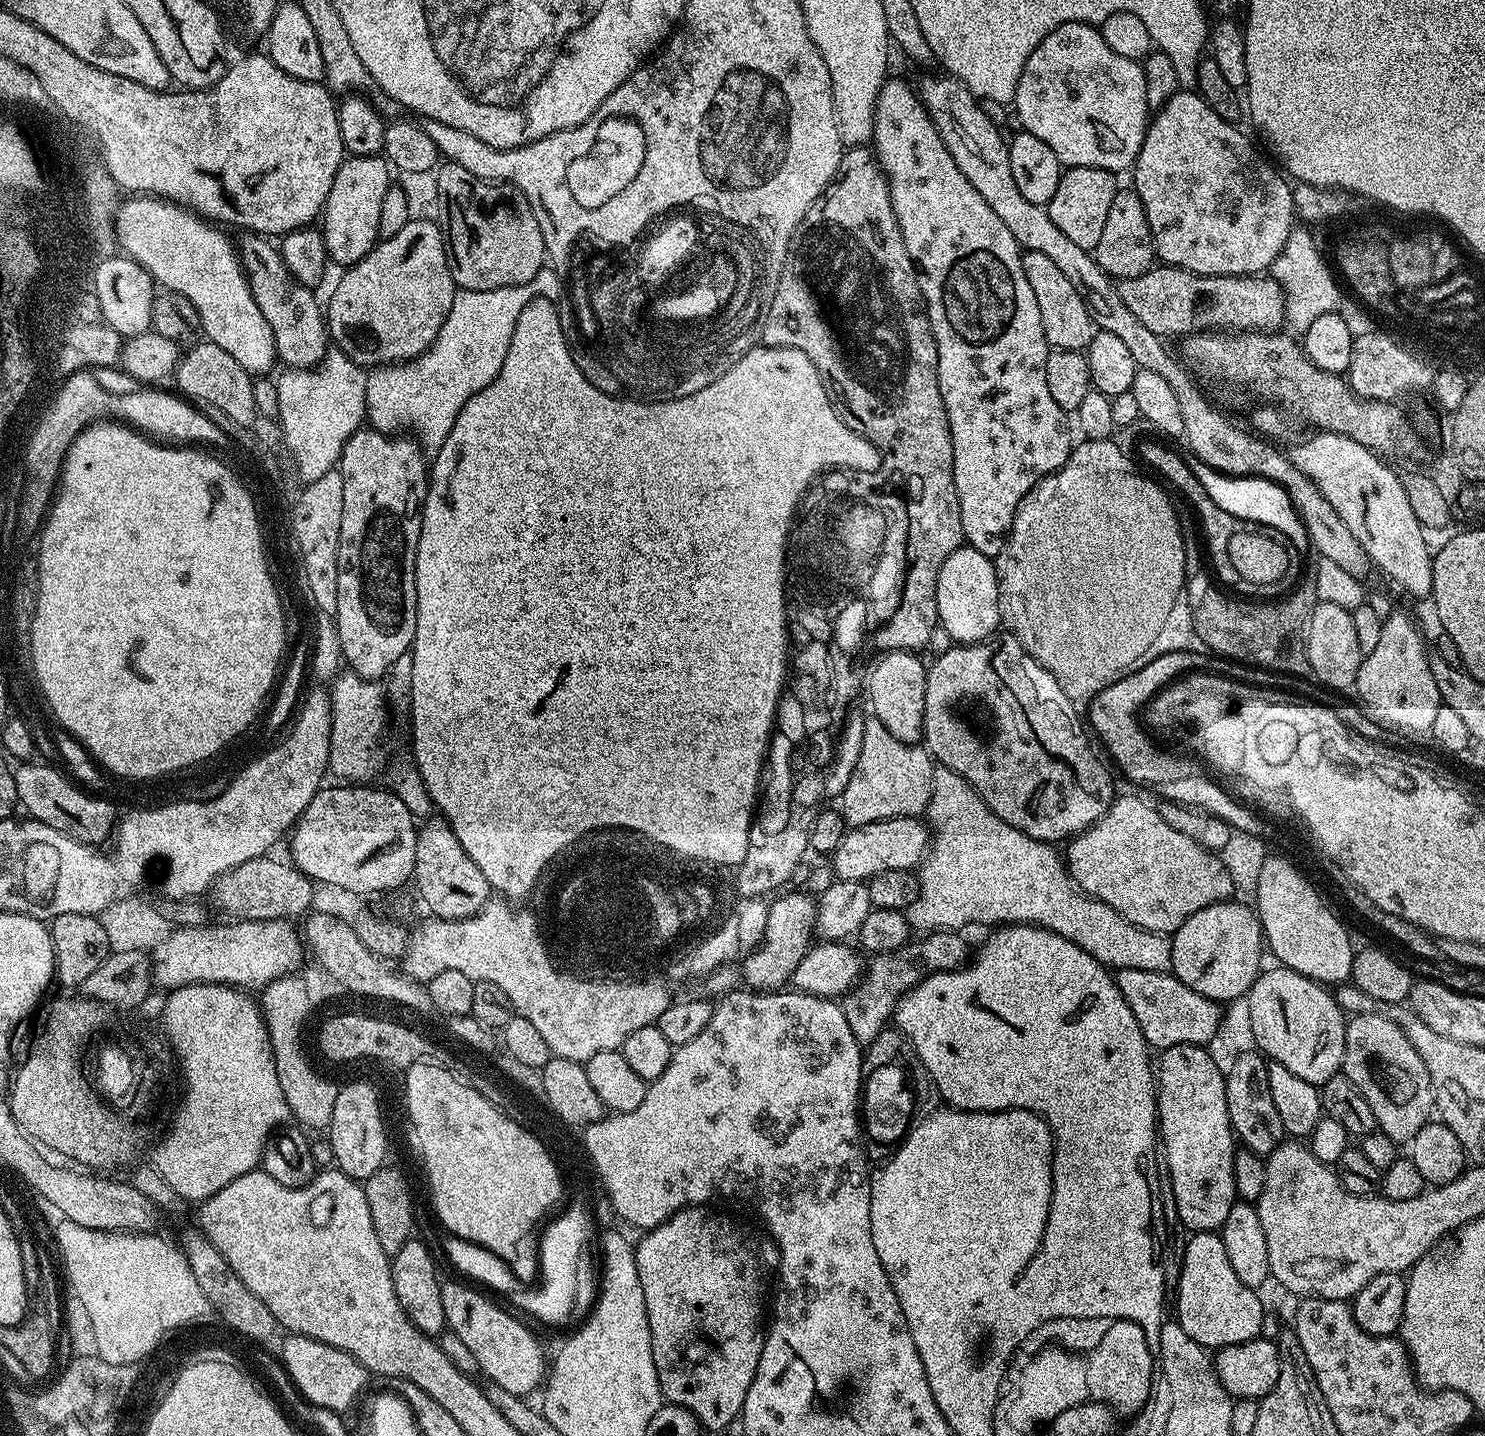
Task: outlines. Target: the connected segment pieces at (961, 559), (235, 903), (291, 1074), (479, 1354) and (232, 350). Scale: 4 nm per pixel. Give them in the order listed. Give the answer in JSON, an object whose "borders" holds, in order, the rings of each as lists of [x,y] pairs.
{"borders":[[[[961,546],[954,550],[954,554],[950,554],[950,558],[946,558],[946,562],[942,562],[942,570],[938,570],[938,582],[936,583],[936,601],[938,602],[938,614],[936,615],[939,627],[944,628],[946,633],[956,644],[979,644],[991,637],[993,633],[1001,627],[1000,611],[998,610],[998,578],[996,577],[996,565],[987,556],[983,556],[978,550],[967,546]]],[[[271,855],[242,862],[232,872],[221,876],[210,889],[212,904],[229,912],[236,920],[292,920],[303,917],[311,909],[311,894],[315,883],[295,864],[272,860]]],[[[283,980],[280,984],[269,988],[265,996],[265,1008],[268,1010],[268,1020],[271,1024],[274,1046],[274,1066],[278,1070],[278,1082],[282,1086],[282,1094],[286,1098],[291,1119],[297,1120],[305,1129],[327,1129],[328,1123],[334,1118],[334,1098],[338,1091],[337,1085],[332,1085],[323,1071],[309,1063],[305,1063],[300,1053],[300,1041],[297,1036],[300,1032],[301,1020],[304,1020],[305,1008],[308,1008],[308,998],[305,996],[303,984],[297,980]]],[[[441,1283],[442,1310],[446,1328],[466,1344],[477,1359],[477,1366],[489,1381],[519,1397],[528,1398],[532,1391],[541,1387],[546,1376],[546,1356],[536,1341],[536,1336],[520,1320],[503,1312],[492,1300],[483,1296],[483,1291],[467,1283]]],[[[148,194],[125,199],[115,223],[116,239],[123,255],[147,268],[161,289],[190,298],[200,315],[203,335],[209,341],[226,350],[248,373],[272,372],[271,368],[278,364],[274,334],[270,322],[258,310],[234,240],[191,208]]]]}

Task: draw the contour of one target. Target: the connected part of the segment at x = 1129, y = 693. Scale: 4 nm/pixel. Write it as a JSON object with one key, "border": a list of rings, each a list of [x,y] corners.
{"border":[[[1186,650],[1161,654],[1152,662],[1147,662],[1146,666],[1142,666],[1142,670],[1138,670],[1134,674],[1126,674],[1126,678],[1114,682],[1114,686],[1106,686],[1106,690],[1102,690],[1087,705],[1087,723],[1094,736],[1094,731],[1096,731],[1097,738],[1104,743],[1104,748],[1108,751],[1109,756],[1107,759],[1111,761],[1114,768],[1114,763],[1116,763],[1115,771],[1117,773],[1120,771],[1126,779],[1133,780],[1136,784],[1157,786],[1160,782],[1168,782],[1168,768],[1164,768],[1164,764],[1168,764],[1168,760],[1164,760],[1165,749],[1151,740],[1153,737],[1146,731],[1141,717],[1139,720],[1136,715],[1139,712],[1141,715],[1142,709],[1151,701],[1152,697],[1173,683],[1178,674],[1207,669],[1204,668],[1208,664],[1207,658],[1209,659],[1205,653],[1192,653]]]}

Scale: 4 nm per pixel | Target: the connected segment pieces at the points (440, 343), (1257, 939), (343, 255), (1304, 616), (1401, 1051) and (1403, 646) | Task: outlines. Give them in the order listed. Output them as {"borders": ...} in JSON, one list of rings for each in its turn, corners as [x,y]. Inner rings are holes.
{"borders":[[[[545,270],[530,284],[506,286],[498,290],[457,291],[450,314],[442,324],[442,330],[434,343],[414,360],[402,364],[390,364],[373,368],[368,372],[366,382],[366,420],[377,432],[389,434],[414,434],[425,453],[434,454],[446,442],[458,414],[470,402],[474,394],[486,390],[502,370],[510,344],[514,338],[514,328],[518,326],[519,315],[532,300],[555,297],[560,288],[561,277],[555,271]]],[[[1221,902],[1211,904],[1198,914],[1190,914],[1178,930],[1171,933],[1170,943],[1172,946],[1171,973],[1181,980],[1190,990],[1202,994],[1206,998],[1217,1002],[1224,1000],[1236,1000],[1247,997],[1248,991],[1254,986],[1262,971],[1260,959],[1266,956],[1266,945],[1264,942],[1264,927],[1260,924],[1259,915],[1255,907],[1244,904],[1232,904],[1233,902]]],[[[383,155],[348,156],[340,163],[322,213],[324,245],[331,263],[351,266],[371,252],[380,236],[380,211],[390,187],[390,165]]],[[[1308,574],[1308,577],[1285,600],[1280,600],[1277,604],[1255,604],[1252,600],[1239,600],[1236,596],[1212,591],[1205,591],[1199,597],[1200,605],[1197,603],[1193,611],[1193,625],[1209,653],[1217,652],[1218,655],[1225,656],[1228,662],[1239,662],[1245,666],[1255,666],[1260,670],[1287,674],[1293,678],[1312,676],[1308,657],[1308,627],[1318,603],[1315,575]]],[[[1376,1012],[1370,1014],[1362,1014],[1361,1016],[1353,1016],[1345,1023],[1344,1026],[1344,1062],[1342,1065],[1343,1075],[1350,1078],[1350,1082],[1354,1082],[1354,1086],[1358,1086],[1358,1090],[1362,1090],[1362,1098],[1366,1098],[1370,1110],[1374,1110],[1374,1118],[1376,1119],[1376,1127],[1379,1131],[1386,1134],[1386,1138],[1390,1138],[1398,1146],[1407,1145],[1418,1134],[1418,1130],[1422,1130],[1422,1126],[1430,1123],[1434,1116],[1434,1101],[1432,1098],[1432,1087],[1430,1086],[1430,1074],[1426,1070],[1426,1062],[1422,1062],[1422,1058],[1418,1056],[1418,1050],[1414,1050],[1414,1046],[1410,1046],[1410,1038],[1406,1038],[1406,1034],[1398,1026],[1394,1026],[1394,1022],[1390,1022],[1390,1018],[1382,1018]]],[[[1400,610],[1393,611],[1392,616],[1382,626],[1382,636],[1378,646],[1365,655],[1360,661],[1358,678],[1354,685],[1354,692],[1360,695],[1359,703],[1380,724],[1389,724],[1392,728],[1405,728],[1408,732],[1431,733],[1434,718],[1442,703],[1438,694],[1438,686],[1434,686],[1434,674],[1430,674],[1429,649],[1424,649],[1424,640],[1418,629],[1412,625],[1412,620]]]]}

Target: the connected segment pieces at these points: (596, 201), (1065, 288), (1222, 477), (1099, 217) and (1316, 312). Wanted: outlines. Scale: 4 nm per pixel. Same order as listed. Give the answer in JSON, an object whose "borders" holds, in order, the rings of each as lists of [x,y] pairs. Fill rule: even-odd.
{"borders":[[[[608,116],[600,124],[600,144],[588,144],[588,176],[592,176],[592,168],[596,168],[596,176],[592,176],[592,184],[588,184],[588,196],[592,196],[592,208],[588,212],[600,212],[600,208],[608,208],[616,196],[628,196],[624,204],[632,204],[632,184],[640,180],[639,172],[647,159],[648,128],[636,120],[636,116]]],[[[1025,251],[1023,257],[1026,278],[1034,290],[1034,298],[1038,298],[1042,330],[1049,345],[1052,348],[1084,352],[1096,337],[1098,329],[1092,322],[1092,315],[1088,313],[1088,303],[1080,293],[1078,285],[1070,282],[1070,278],[1066,278],[1066,274],[1058,270],[1058,265],[1051,258],[1046,258],[1046,254]]],[[[1194,455],[1187,457],[1188,468],[1198,478],[1216,506],[1240,520],[1260,522],[1274,527],[1283,539],[1295,550],[1302,552],[1309,549],[1308,532],[1295,512],[1292,502],[1280,485],[1256,476],[1230,476],[1211,468]]],[[[1064,168],[1060,173],[1058,190],[1054,190],[1054,198],[1050,198],[1046,206],[1054,226],[1058,226],[1058,230],[1062,230],[1062,234],[1066,234],[1070,242],[1095,250],[1102,238],[1102,230],[1106,227],[1106,214],[1110,211],[1110,202],[1114,202],[1118,191],[1116,180],[1117,177],[1113,173],[1101,168]]],[[[1290,238],[1286,246],[1282,250],[1282,254],[1278,254],[1278,258],[1275,260],[1275,262],[1271,266],[1270,276],[1271,276],[1271,279],[1277,280],[1281,288],[1283,288],[1284,290],[1284,294],[1286,297],[1284,302],[1284,314],[1286,317],[1287,327],[1290,326],[1292,328],[1297,328],[1297,333],[1302,334],[1303,332],[1306,331],[1306,329],[1308,329],[1308,327],[1310,326],[1310,322],[1315,322],[1317,318],[1322,318],[1322,314],[1330,314],[1331,312],[1340,312],[1342,306],[1340,306],[1340,288],[1338,285],[1336,285],[1337,277],[1334,275],[1334,272],[1333,272],[1334,277],[1332,277],[1332,272],[1330,269],[1328,269],[1327,262],[1324,260],[1320,260],[1320,252],[1318,249],[1316,249],[1315,242],[1312,240],[1296,240],[1296,239],[1297,238]]]]}

